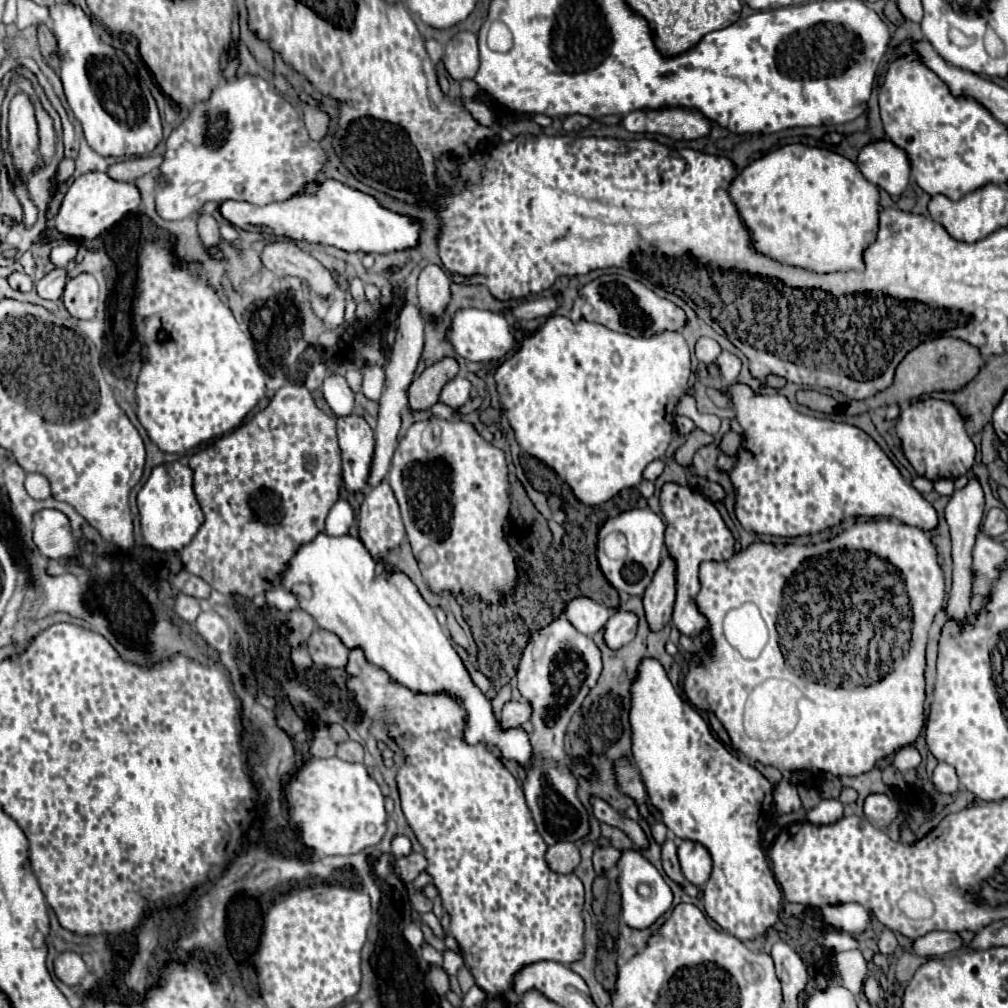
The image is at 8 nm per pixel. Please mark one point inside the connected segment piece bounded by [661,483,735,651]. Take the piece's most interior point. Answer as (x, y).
(695, 533)

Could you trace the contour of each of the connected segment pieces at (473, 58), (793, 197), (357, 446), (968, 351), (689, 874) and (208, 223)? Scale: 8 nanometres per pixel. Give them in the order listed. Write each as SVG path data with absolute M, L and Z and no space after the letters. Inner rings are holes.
M459 31L457 39L453 37L447 43L443 65L447 67L449 75L457 81L473 79L477 73L477 67L479 67L477 35L471 31Z
M787 145L741 169L733 179L729 193L741 213L741 219L753 235L757 251L785 265L799 265L817 273L849 269L863 271L861 251L873 243L877 235L879 193L877 187L869 183L849 159L821 147Z
M349 413L337 417L337 437L343 453L343 481L349 491L361 491L373 457L373 429L361 415Z
M941 337L929 343L921 343L919 347L915 347L897 367L897 375L895 375L895 383L891 387L887 387L885 391L863 399L863 401L853 401L849 407L853 407L853 413L863 413L863 409L871 409L871 407L883 407L883 405L891 405L891 403L905 403L911 399L917 399L925 393L935 393L935 391L959 391L963 389L969 381L973 381L977 377L977 373L985 367L983 357L979 353L977 347L973 347L967 341L959 341L955 337ZM945 355L947 357L947 365L941 367L937 363L937 357Z
M683 841L679 845L679 863L689 883L693 883L699 889L707 883L711 875L711 857L701 843Z
M201 215L197 219L199 225L199 237L203 241L205 247L209 247L209 253L215 257L221 257L221 253L217 251L217 241L219 241L219 227L217 221L211 215Z

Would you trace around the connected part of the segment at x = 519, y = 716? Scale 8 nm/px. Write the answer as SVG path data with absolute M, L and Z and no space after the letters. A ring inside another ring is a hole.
M509 701L501 711L501 727L519 727L531 719L531 705L527 701Z

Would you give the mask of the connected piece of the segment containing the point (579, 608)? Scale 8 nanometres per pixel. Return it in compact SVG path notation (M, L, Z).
M589 597L571 599L569 607L565 609L565 615L579 633L589 637L593 637L599 629L603 629L607 619L611 617L609 609L603 603L597 603Z

